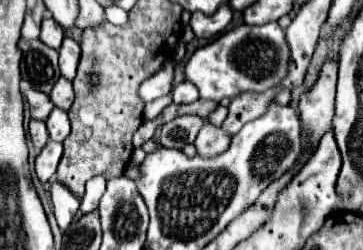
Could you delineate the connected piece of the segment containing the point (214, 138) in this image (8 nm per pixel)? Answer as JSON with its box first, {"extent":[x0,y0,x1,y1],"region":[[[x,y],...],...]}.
{"extent":[194,122,230,158],"region":[[[206,122],[204,128],[198,132],[194,146],[198,150],[198,156],[212,158],[212,156],[222,154],[230,146],[230,136],[222,128],[216,128]]]}

